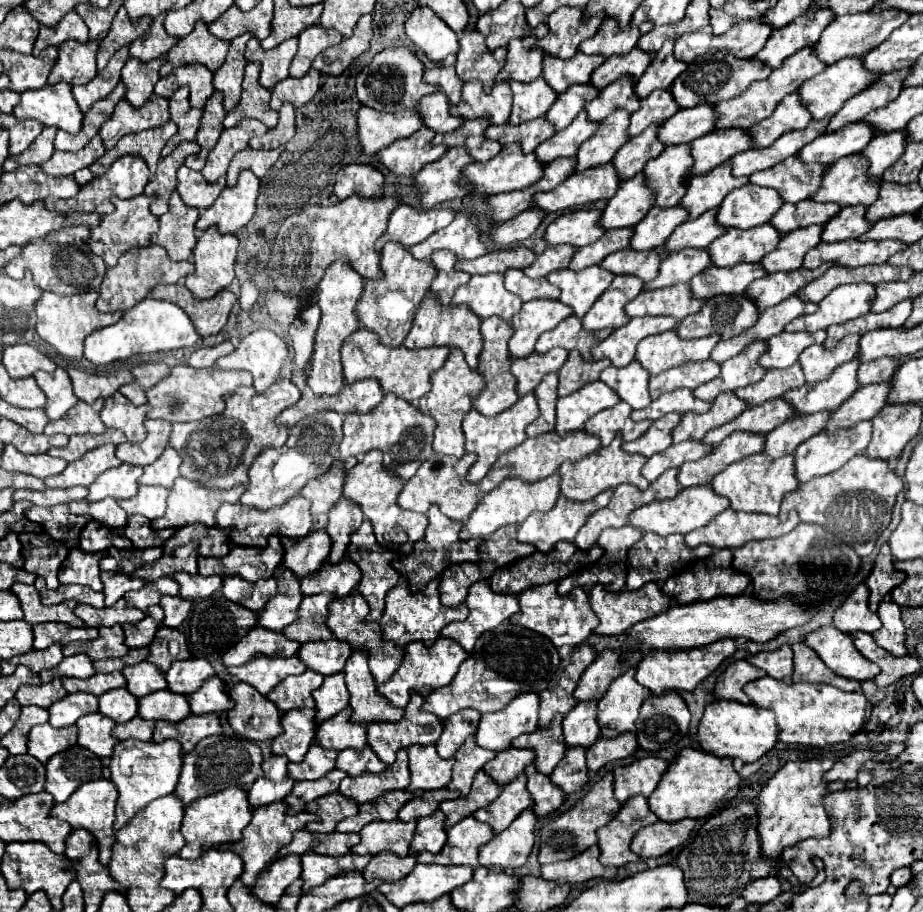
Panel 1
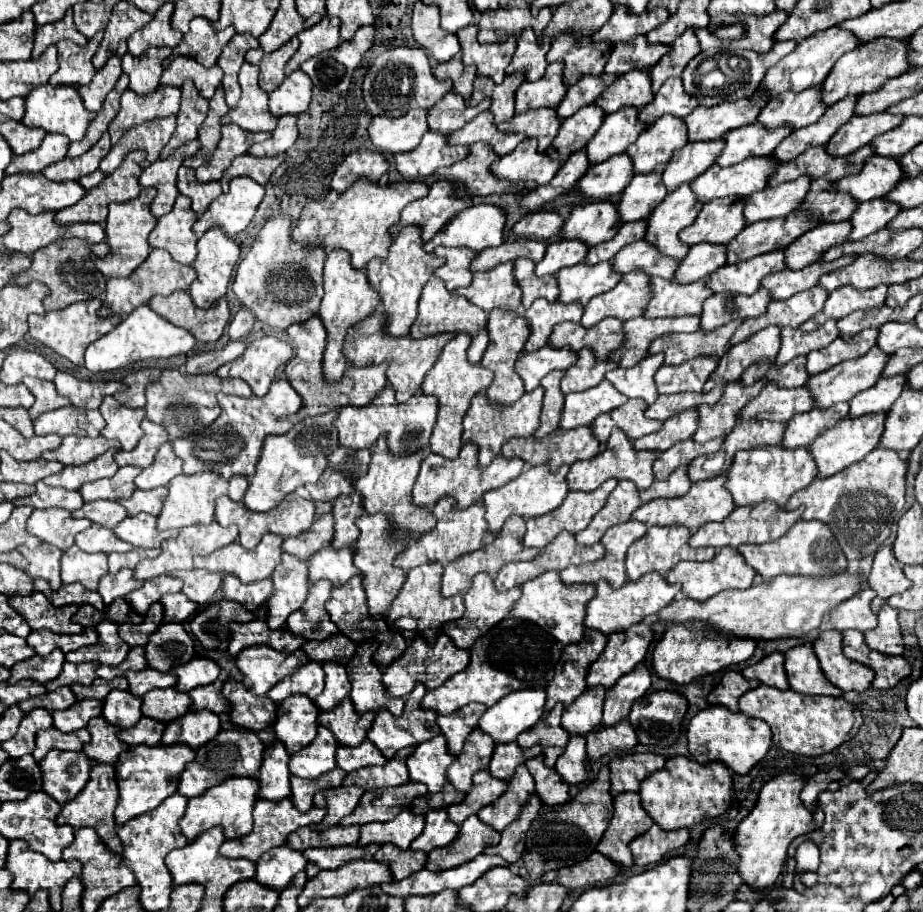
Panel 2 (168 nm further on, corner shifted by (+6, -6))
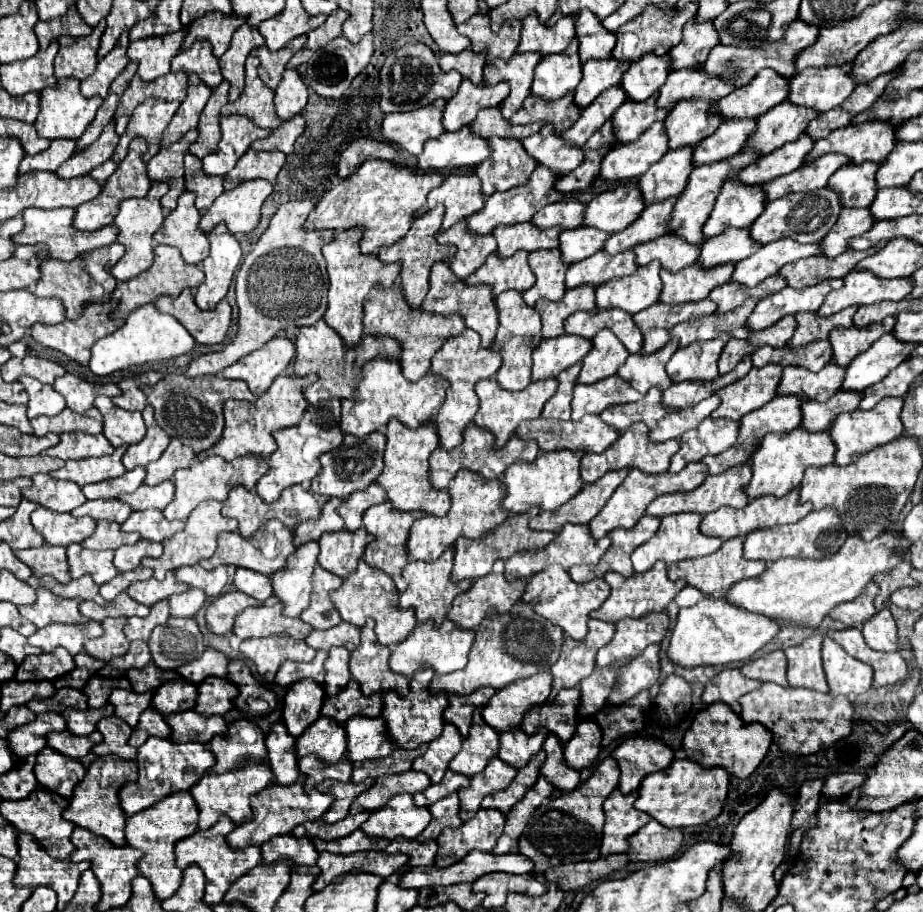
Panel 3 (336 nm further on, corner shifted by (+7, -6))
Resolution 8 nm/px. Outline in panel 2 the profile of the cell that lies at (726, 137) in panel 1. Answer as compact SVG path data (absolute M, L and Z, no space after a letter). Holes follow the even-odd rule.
M750 123L744 127L738 127L734 131L728 131L722 141L724 149L718 155L716 163L720 167L730 167L734 163L740 163L748 157L764 157L774 151L774 147L786 139L792 131L788 127L780 127L774 131L764 129L760 123Z

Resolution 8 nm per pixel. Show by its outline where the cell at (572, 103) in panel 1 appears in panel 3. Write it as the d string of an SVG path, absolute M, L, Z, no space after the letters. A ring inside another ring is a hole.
M591 59L583 65L583 79L575 89L575 103L589 107L605 89L619 85L629 63L617 63L617 59Z

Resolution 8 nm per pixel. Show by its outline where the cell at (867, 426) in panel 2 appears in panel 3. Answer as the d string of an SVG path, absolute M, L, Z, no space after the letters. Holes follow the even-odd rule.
M885 397L881 399L881 403L877 403L873 409L869 411L861 411L861 409L855 409L851 413L843 413L837 417L837 421L833 423L831 427L831 437L837 445L837 453L835 453L835 463L839 465L847 465L851 463L853 455L859 455L859 453L867 453L883 443L889 443L897 437L901 437L903 433L903 423L901 423L901 407L903 407L903 397Z

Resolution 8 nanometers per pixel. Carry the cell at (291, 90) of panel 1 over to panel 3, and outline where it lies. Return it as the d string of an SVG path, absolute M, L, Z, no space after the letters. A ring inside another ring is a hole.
M287 69L279 87L275 89L275 111L277 115L287 121L299 115L307 105L307 87L301 75L295 69Z

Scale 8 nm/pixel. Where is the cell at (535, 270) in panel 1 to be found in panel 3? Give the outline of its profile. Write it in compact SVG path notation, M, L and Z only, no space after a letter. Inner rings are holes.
M575 227L569 231L563 231L561 241L561 253L565 263L577 263L585 257L595 255L605 247L605 239L611 235L603 235L603 231L597 231L595 227Z

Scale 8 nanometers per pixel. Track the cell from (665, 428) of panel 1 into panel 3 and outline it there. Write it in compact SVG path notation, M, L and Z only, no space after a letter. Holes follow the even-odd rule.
M711 395L693 407L669 413L665 419L661 419L661 423L657 423L655 429L651 429L651 439L659 443L659 441L681 437L685 431L697 427L701 423L701 419L709 417L711 411L715 411L719 407L719 403L721 401L717 399L717 395Z

